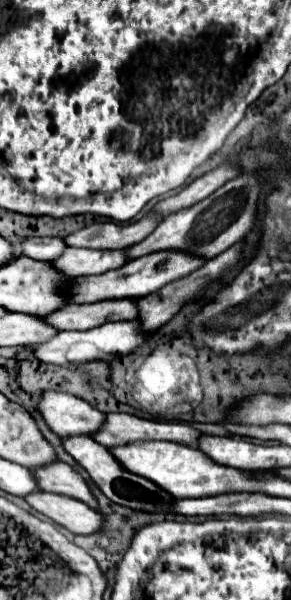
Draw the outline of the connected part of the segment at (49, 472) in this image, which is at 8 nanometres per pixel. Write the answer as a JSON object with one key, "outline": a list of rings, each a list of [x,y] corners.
{"outline":[[[56,461],[56,463],[50,463],[48,467],[32,469],[32,473],[36,473],[36,477],[40,479],[40,487],[44,491],[74,497],[74,499],[84,501],[88,507],[98,511],[98,501],[92,495],[88,483],[70,465],[66,465],[62,461]]]}

